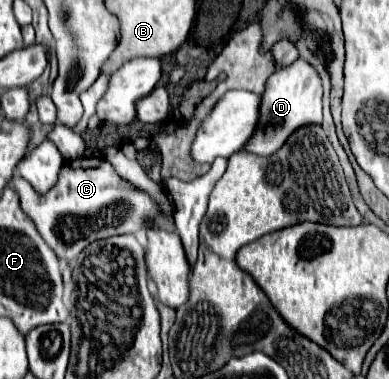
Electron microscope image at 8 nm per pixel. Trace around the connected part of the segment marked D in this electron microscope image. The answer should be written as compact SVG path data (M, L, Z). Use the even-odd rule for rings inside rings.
M296 59L290 67L282 67L268 77L266 89L260 97L258 127L242 149L254 155L272 155L296 129L312 123L322 123L322 83L318 73L306 61Z

